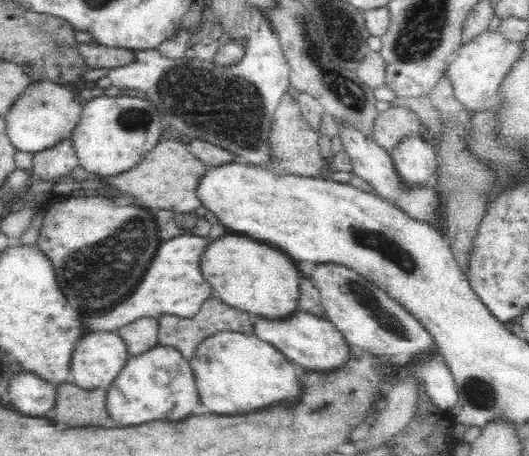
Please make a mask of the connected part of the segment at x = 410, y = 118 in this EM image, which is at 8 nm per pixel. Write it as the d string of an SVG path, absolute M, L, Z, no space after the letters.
M390 107L377 115L370 137L388 154L408 136L420 134L421 122L404 107Z

